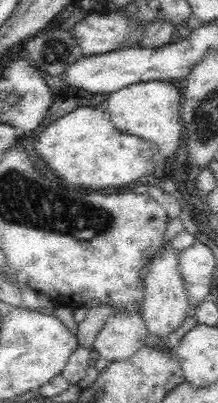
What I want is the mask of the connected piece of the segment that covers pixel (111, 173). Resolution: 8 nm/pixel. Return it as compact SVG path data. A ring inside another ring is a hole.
M102 106L76 108L59 114L58 122L50 124L36 140L36 154L70 186L80 188L114 188L130 184L152 172L157 160L165 158L153 143L136 135L119 131Z

